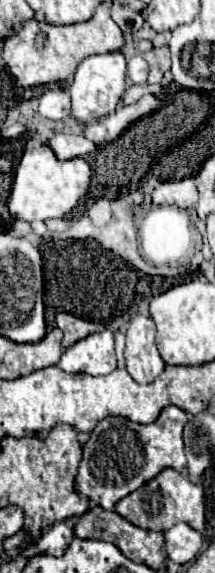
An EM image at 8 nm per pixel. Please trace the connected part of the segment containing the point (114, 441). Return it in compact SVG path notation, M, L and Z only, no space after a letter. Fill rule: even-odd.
M177 406L163 408L159 418L145 426L121 416L101 420L83 446L83 460L75 478L75 490L99 504L101 508L113 510L113 506L121 498L141 488L165 468L173 468L181 476L187 476L187 460L181 438L185 422L187 414Z

